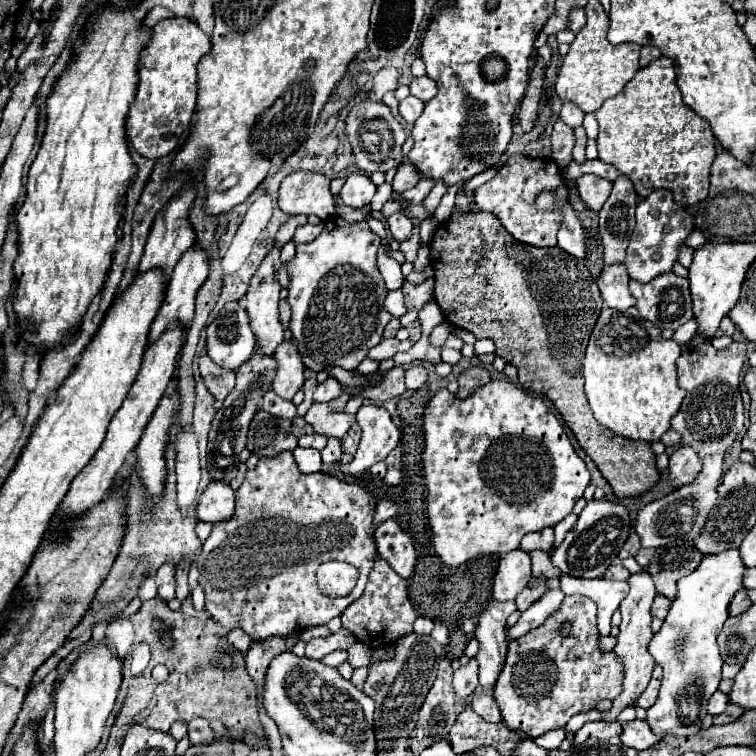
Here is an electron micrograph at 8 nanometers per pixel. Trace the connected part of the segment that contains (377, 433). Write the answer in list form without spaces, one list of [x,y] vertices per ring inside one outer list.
[[[362,404],[356,412],[356,422],[362,428],[362,440],[354,460],[346,466],[343,464],[323,464],[322,471],[337,476],[341,474],[341,467],[346,474],[354,476],[366,472],[376,462],[382,462],[390,450],[394,450],[400,442],[400,430],[392,422],[388,410],[384,406]]]

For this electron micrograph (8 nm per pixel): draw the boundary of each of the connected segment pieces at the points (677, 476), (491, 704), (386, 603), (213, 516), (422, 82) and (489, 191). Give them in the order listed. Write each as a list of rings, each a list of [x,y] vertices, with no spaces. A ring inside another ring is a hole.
[[[680,446],[670,454],[670,470],[668,476],[674,484],[690,484],[700,474],[702,462],[692,446]]]
[[[472,694],[470,706],[488,722],[500,722],[500,710],[490,694]]]
[[[376,556],[374,568],[368,576],[368,584],[362,598],[358,602],[352,602],[342,612],[340,618],[342,618],[342,628],[350,630],[358,642],[364,642],[364,644],[370,644],[370,648],[376,648],[378,644],[394,644],[402,636],[412,634],[414,632],[412,624],[418,618],[418,614],[412,608],[412,602],[408,600],[408,580],[398,578],[398,574],[394,574],[394,570],[386,560]]]
[[[210,482],[208,488],[198,498],[196,506],[196,520],[218,524],[230,520],[234,516],[234,490],[228,488],[224,482]]]
[[[420,76],[420,78],[414,78],[414,80],[412,80],[412,84],[410,84],[410,92],[412,92],[412,96],[416,96],[416,98],[428,102],[428,100],[432,100],[432,98],[436,96],[438,86],[436,86],[436,82],[434,82],[432,78],[428,78],[428,76]]]
[[[514,154],[504,162],[492,180],[476,188],[474,202],[480,210],[492,212],[516,240],[538,248],[552,248],[556,246],[556,234],[562,224],[562,204],[568,202],[566,192],[558,192],[556,188],[566,188],[566,180],[550,158],[528,158],[524,154]],[[544,190],[552,192],[556,202],[548,210],[538,210],[536,198]]]

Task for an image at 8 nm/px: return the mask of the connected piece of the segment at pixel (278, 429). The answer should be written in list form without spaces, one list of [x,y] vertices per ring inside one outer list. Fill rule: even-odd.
[[[258,410],[250,422],[246,448],[258,458],[274,458],[284,450],[294,450],[298,438],[292,434],[292,424]]]

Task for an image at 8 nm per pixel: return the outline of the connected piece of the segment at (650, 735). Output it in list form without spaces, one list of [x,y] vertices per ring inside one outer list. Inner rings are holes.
[[[634,720],[634,722],[624,724],[624,732],[620,734],[620,740],[624,746],[640,752],[640,750],[648,750],[654,744],[658,744],[662,740],[662,736],[656,736],[646,722]]]

